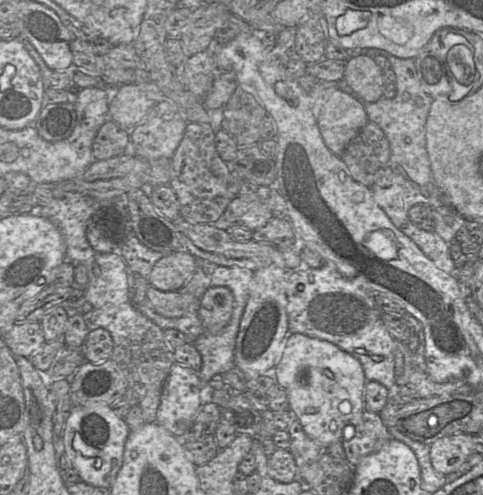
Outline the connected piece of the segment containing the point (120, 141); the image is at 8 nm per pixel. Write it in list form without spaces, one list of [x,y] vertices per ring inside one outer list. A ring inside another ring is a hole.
[[[108,118],[98,130],[92,145],[95,160],[106,160],[125,153],[129,141],[127,130]]]

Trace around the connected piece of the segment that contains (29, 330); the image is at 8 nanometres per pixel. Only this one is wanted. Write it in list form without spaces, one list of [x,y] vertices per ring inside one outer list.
[[[16,322],[2,337],[14,356],[27,358],[47,343],[39,322]]]

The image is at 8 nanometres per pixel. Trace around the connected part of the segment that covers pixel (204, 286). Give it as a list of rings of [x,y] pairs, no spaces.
[[[196,267],[193,276],[179,290],[161,291],[150,286],[147,298],[157,313],[168,318],[179,318],[187,313],[198,312],[201,298],[209,288],[209,279],[203,268]]]

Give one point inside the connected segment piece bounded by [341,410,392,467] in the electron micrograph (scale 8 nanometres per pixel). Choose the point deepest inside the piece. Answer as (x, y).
(370, 434)

